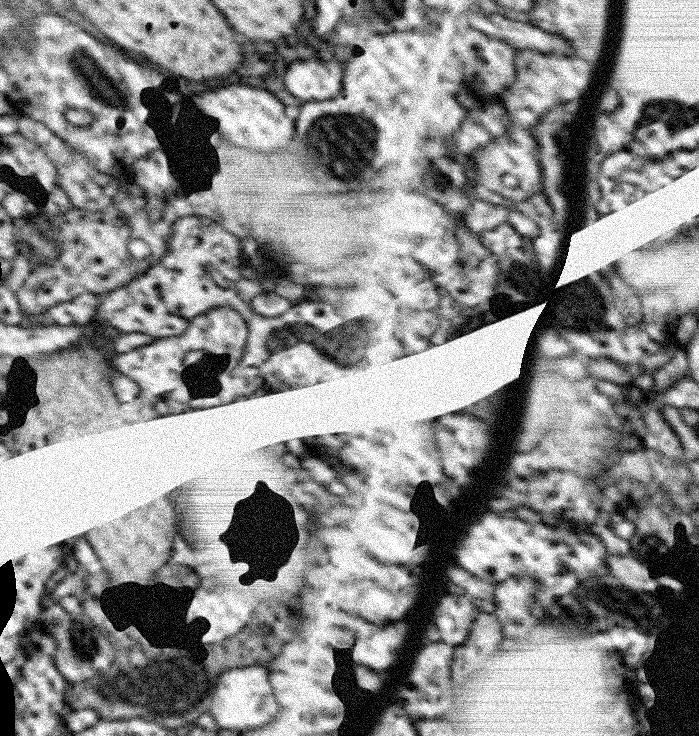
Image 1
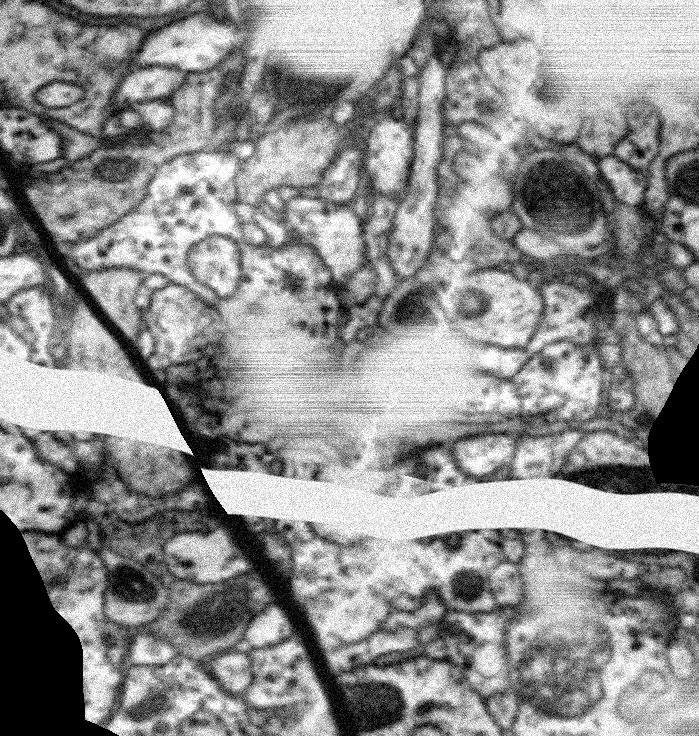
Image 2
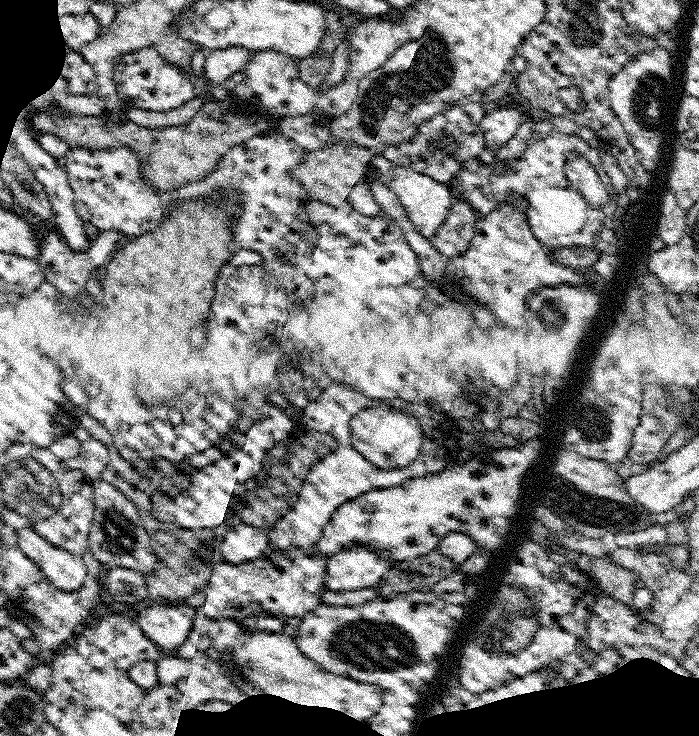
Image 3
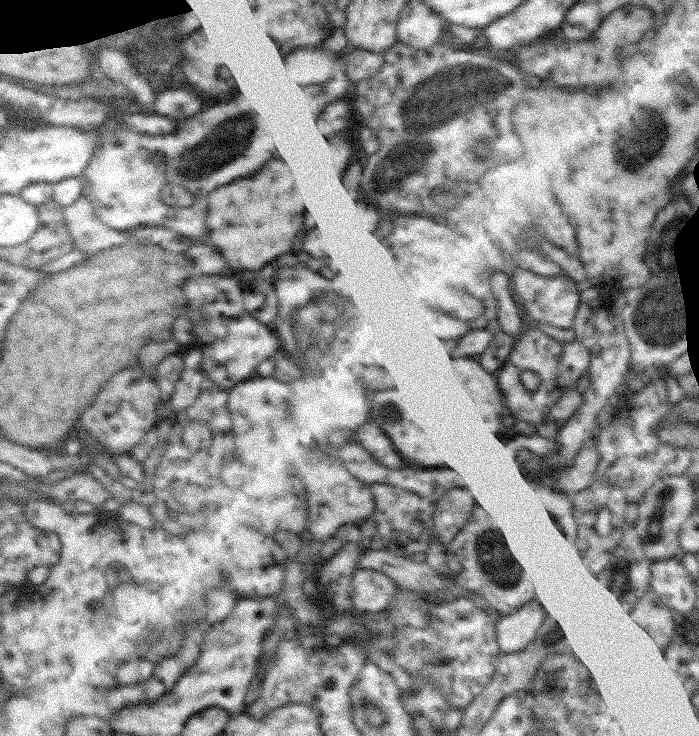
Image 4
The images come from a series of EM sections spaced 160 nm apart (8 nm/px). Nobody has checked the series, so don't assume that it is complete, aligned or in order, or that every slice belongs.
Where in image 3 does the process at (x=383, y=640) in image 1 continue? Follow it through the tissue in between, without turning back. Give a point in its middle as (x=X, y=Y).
(x=355, y=567)

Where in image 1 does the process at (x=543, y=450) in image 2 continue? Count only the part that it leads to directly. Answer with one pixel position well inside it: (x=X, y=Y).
(x=512, y=598)

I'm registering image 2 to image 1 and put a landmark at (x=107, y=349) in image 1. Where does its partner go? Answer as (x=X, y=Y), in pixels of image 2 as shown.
(x=114, y=298)

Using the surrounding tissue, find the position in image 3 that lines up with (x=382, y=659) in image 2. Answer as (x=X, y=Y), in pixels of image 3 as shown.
(x=383, y=601)

